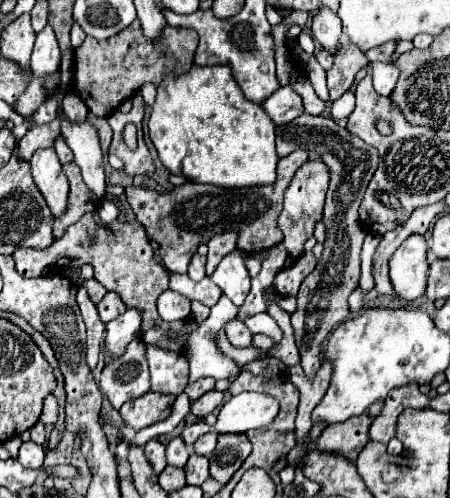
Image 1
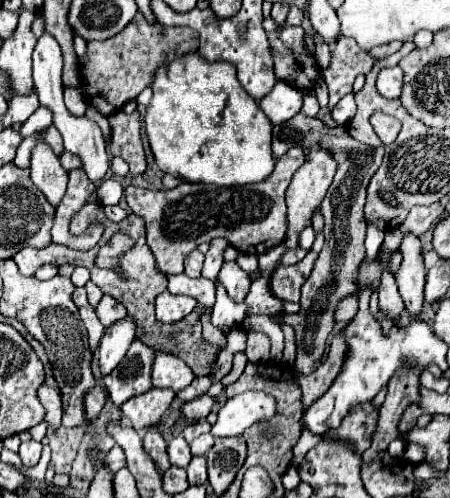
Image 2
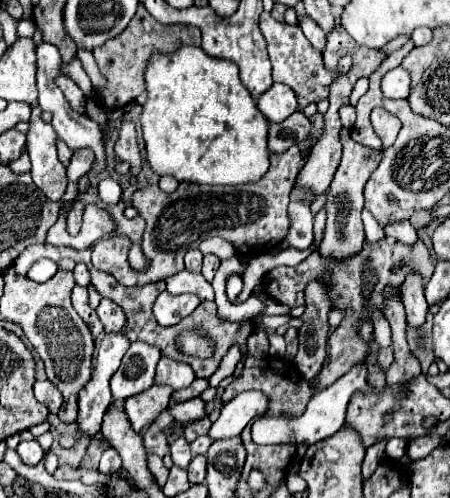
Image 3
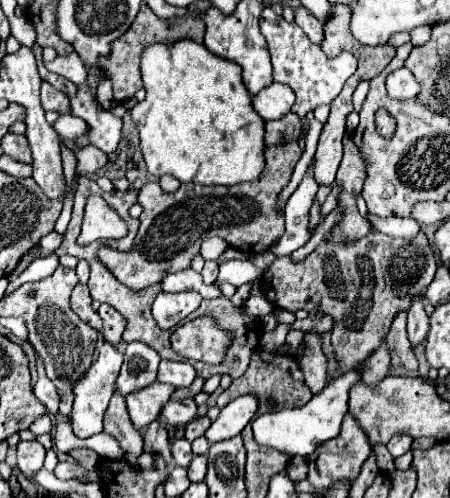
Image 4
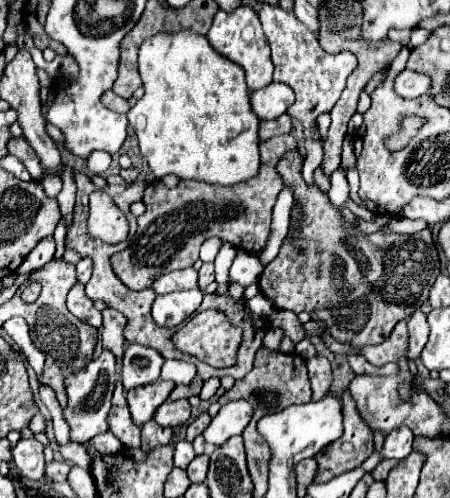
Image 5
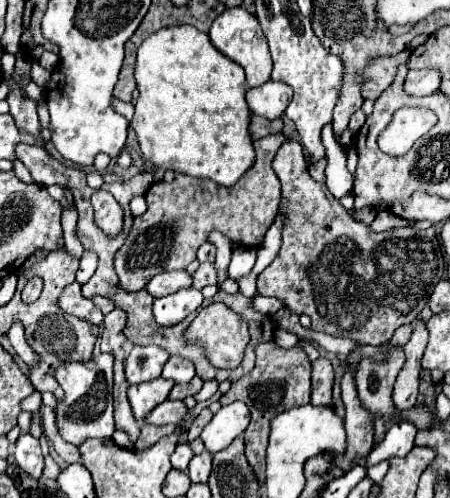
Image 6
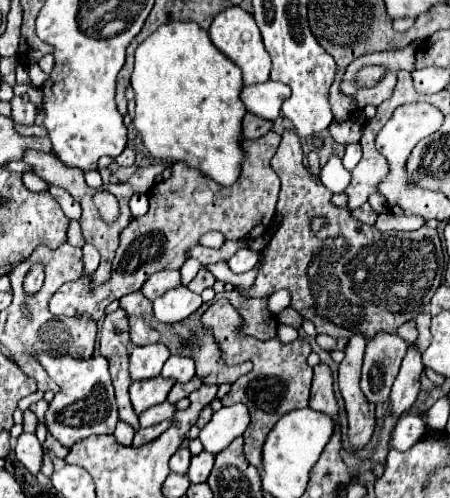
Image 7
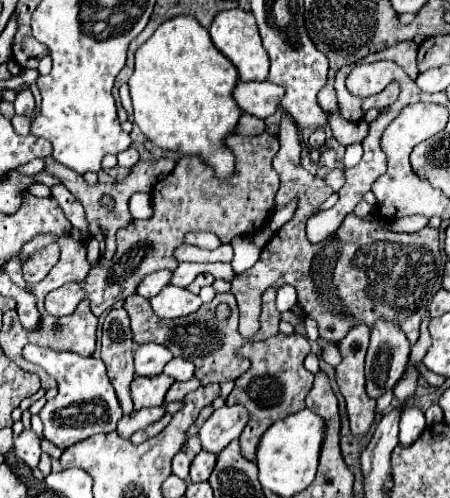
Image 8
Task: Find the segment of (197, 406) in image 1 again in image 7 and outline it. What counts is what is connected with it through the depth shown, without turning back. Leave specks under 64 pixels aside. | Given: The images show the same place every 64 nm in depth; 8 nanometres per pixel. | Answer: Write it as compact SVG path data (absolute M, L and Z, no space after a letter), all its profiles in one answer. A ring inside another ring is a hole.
M162 402L162 404L156 404L152 408L148 408L146 412L142 412L138 418L140 418L140 426L146 428L146 426L154 426L154 424L160 424L164 420L174 420L174 414L176 414L176 406L170 404L170 402Z

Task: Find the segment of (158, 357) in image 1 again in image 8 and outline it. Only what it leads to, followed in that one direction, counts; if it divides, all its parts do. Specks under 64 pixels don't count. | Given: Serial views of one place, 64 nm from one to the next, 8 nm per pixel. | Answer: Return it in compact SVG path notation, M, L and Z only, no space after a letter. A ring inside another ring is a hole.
M172 358L166 366L164 366L164 374L172 376L178 382L186 382L194 376L194 364L190 360L184 358Z

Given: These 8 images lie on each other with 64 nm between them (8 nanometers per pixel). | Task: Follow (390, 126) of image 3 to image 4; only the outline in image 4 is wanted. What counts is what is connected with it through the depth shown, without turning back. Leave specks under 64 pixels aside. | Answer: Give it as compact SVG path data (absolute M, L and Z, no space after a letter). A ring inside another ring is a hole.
M379 109L376 113L375 121L379 134L386 139L392 138L396 129L395 119L391 117L386 110Z

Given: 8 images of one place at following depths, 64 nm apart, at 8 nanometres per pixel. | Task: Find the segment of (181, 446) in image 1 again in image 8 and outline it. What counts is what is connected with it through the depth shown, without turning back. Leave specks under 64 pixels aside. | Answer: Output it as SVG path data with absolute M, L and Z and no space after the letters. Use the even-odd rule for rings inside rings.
M180 450L174 460L172 460L172 474L176 474L178 478L190 482L190 476L188 476L188 470L190 470L190 458L184 450Z

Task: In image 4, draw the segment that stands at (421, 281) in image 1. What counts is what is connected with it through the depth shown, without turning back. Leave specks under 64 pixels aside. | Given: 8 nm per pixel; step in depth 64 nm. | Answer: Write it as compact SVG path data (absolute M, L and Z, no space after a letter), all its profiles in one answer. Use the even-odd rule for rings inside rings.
M390 216L390 218L372 218L372 224L376 226L378 232L382 234L388 234L390 238L406 238L406 240L412 240L420 226L414 218L396 218L396 216ZM414 296L408 308L408 338L412 344L420 344L428 334L428 314L424 312L424 298Z

